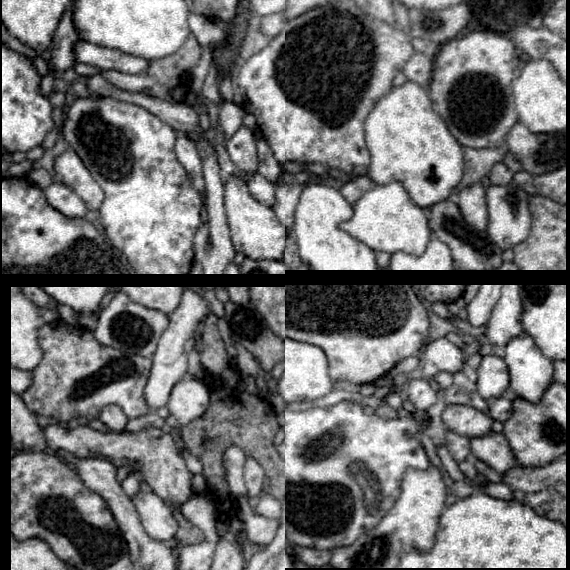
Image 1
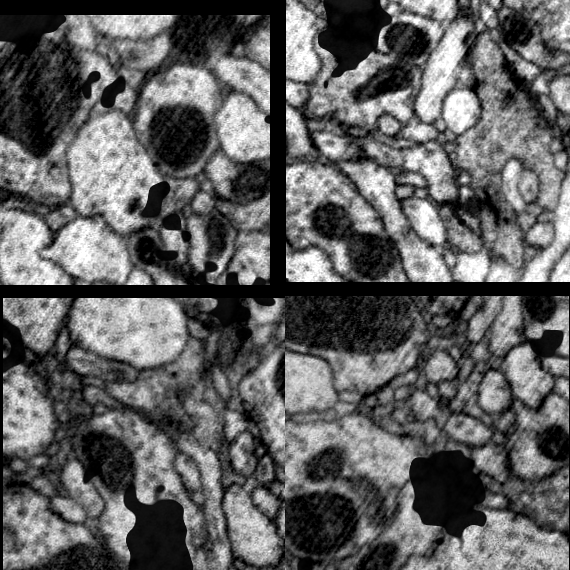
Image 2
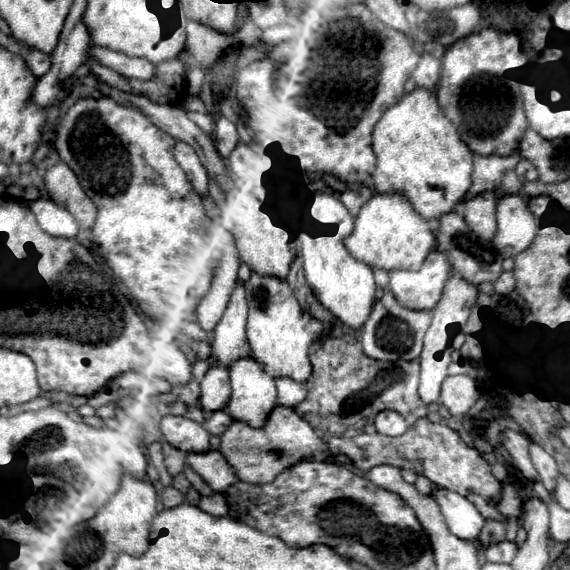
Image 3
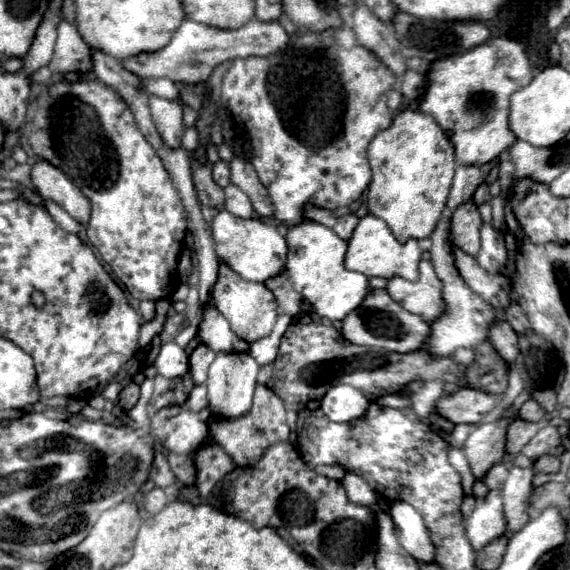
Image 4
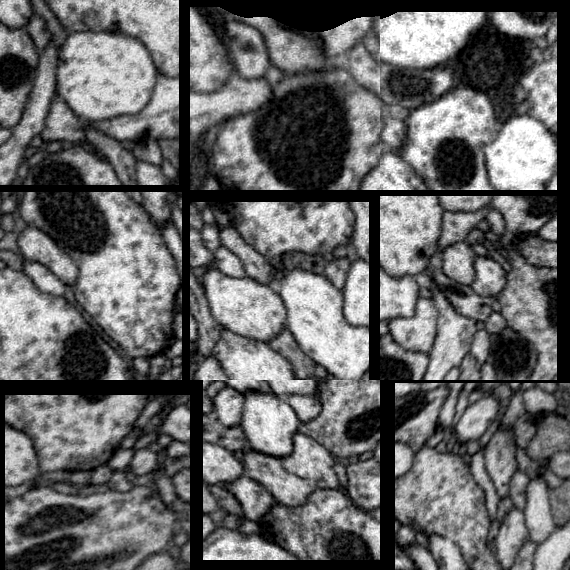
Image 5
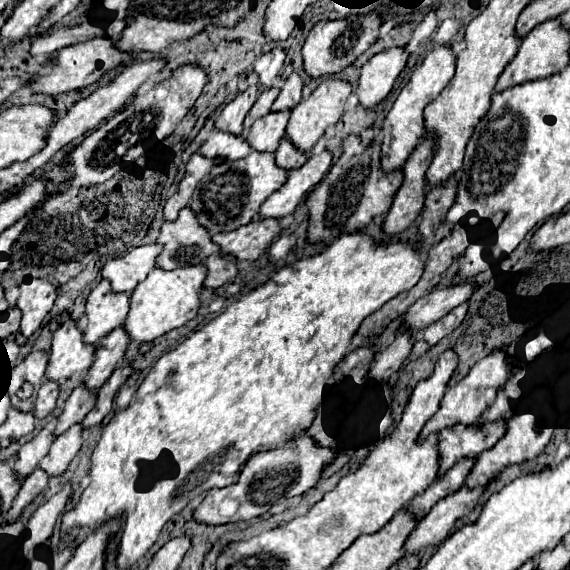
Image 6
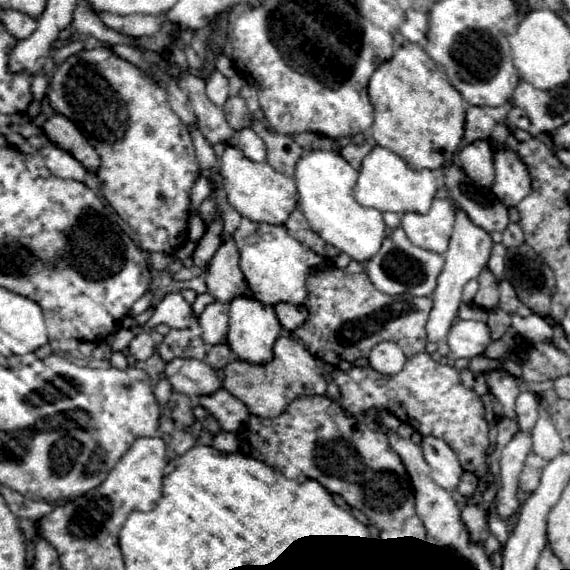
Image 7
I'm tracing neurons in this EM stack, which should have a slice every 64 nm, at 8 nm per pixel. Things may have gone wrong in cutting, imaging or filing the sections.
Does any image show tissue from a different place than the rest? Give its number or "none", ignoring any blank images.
6

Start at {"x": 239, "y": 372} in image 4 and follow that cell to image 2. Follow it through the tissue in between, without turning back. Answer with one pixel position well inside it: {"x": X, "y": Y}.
{"x": 530, "y": 383}

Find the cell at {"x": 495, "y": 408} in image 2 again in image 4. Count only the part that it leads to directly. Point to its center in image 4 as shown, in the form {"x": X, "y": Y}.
{"x": 202, "y": 359}

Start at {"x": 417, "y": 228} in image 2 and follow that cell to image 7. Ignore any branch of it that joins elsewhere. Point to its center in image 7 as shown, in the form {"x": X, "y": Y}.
{"x": 446, "y": 469}

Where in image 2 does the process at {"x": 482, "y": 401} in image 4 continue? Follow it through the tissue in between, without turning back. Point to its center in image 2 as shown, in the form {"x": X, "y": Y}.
{"x": 462, "y": 109}

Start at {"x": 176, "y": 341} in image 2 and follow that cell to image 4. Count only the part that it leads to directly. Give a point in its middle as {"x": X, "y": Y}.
{"x": 128, "y": 13}

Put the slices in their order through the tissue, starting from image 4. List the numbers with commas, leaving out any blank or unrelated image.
4, 5, 7, 3, 1, 2

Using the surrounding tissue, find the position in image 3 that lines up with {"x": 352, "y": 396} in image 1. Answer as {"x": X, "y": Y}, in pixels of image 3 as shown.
{"x": 62, "y": 402}

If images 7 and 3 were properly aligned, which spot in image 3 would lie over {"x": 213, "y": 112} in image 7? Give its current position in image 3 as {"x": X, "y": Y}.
{"x": 221, "y": 164}

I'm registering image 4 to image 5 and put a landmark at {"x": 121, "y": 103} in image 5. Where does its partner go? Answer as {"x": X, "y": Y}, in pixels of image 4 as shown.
{"x": 139, "y": 39}

